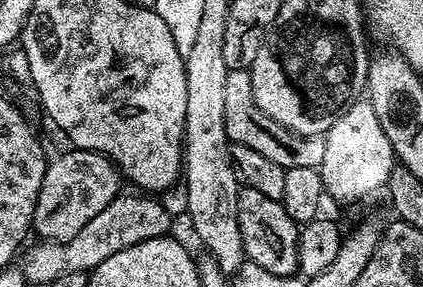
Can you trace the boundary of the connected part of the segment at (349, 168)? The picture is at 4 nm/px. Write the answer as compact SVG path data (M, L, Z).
M356 100L343 111L333 128L327 130L323 143L325 160L321 160L317 169L326 197L335 202L355 202L378 190L380 193L397 164L393 144L389 144L385 131L381 128L381 120L377 120L377 112L373 112L370 101L367 100Z

